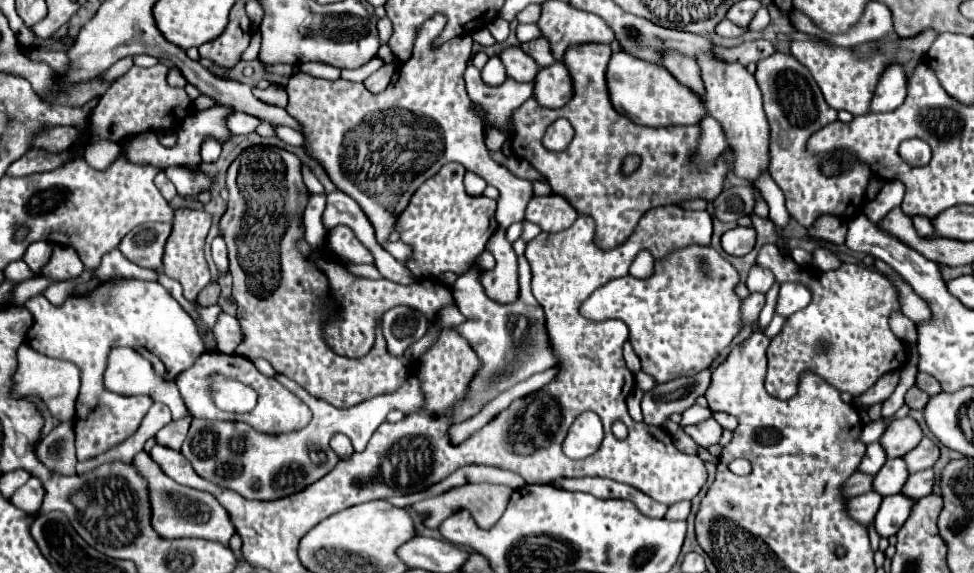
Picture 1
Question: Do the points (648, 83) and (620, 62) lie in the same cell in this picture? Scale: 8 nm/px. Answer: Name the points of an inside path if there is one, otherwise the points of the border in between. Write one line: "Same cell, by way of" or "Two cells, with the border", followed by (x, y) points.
Same cell, by way of (630, 77)

